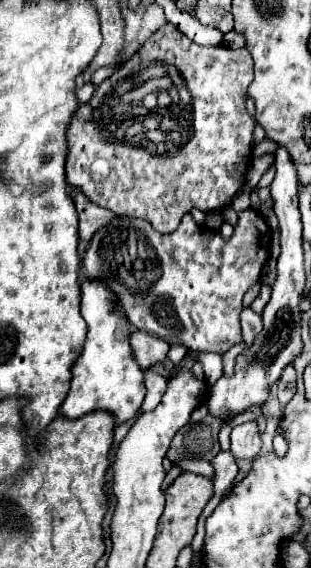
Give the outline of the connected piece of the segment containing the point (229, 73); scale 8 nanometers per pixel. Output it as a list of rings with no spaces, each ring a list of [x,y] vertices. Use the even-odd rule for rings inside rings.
[[[165,23],[163,27],[159,27],[141,47],[139,47],[139,51],[131,57],[131,59],[127,59],[127,61],[123,61],[117,69],[115,69],[115,73],[111,75],[111,77],[107,77],[97,89],[95,89],[95,93],[93,93],[93,97],[91,97],[91,101],[85,105],[79,105],[79,109],[75,111],[75,115],[73,115],[73,119],[71,119],[71,123],[69,123],[69,127],[67,127],[67,149],[69,149],[69,153],[67,153],[67,163],[65,163],[65,179],[67,179],[67,183],[71,185],[71,187],[77,187],[77,189],[81,189],[85,195],[87,195],[87,199],[91,199],[91,203],[95,203],[95,205],[99,205],[99,207],[107,207],[109,211],[113,211],[117,217],[141,217],[141,219],[147,219],[151,225],[153,225],[153,229],[157,229],[159,233],[173,233],[175,229],[177,229],[177,225],[181,223],[181,217],[189,211],[189,209],[201,209],[201,211],[221,211],[223,207],[227,207],[231,201],[233,201],[233,197],[237,195],[237,191],[243,187],[243,183],[239,183],[237,179],[239,179],[239,175],[243,175],[245,173],[245,167],[247,167],[247,161],[249,161],[249,155],[251,155],[251,135],[253,135],[253,127],[255,127],[255,119],[247,113],[247,109],[245,109],[245,101],[248,98],[248,87],[249,83],[251,83],[251,79],[253,79],[253,59],[251,59],[251,53],[247,51],[247,49],[231,49],[231,47],[225,47],[225,45],[217,45],[217,47],[201,47],[201,45],[197,45],[197,43],[193,43],[193,41],[189,41],[181,31],[177,31],[171,23]],[[153,61],[159,61],[159,63],[169,63],[169,65],[175,65],[177,69],[179,69],[179,73],[181,75],[187,75],[187,89],[189,89],[189,93],[191,93],[191,109],[189,111],[171,111],[171,113],[161,113],[161,111],[153,111],[153,113],[147,113],[147,109],[131,109],[133,113],[127,113],[127,115],[119,115],[119,113],[115,113],[115,115],[101,115],[101,99],[105,99],[113,89],[115,89],[115,85],[117,85],[117,81],[121,79],[121,75],[131,75],[131,73],[135,73],[137,71],[137,67],[139,65],[149,65],[149,63],[153,63]]]

